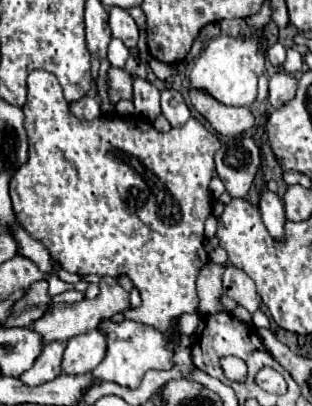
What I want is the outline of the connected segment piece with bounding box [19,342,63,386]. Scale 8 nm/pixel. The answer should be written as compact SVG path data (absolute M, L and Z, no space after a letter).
M49 342L49 346L45 346L39 358L35 360L33 368L23 372L19 380L27 386L39 386L57 378L61 374L61 354L63 354L63 344Z

